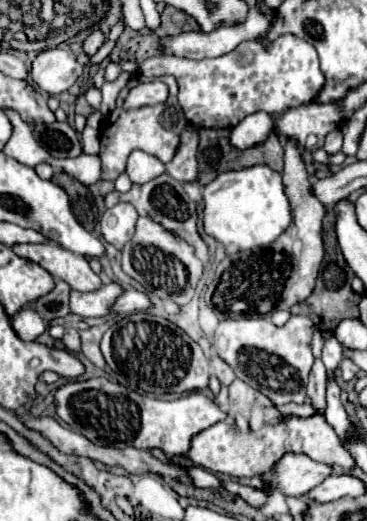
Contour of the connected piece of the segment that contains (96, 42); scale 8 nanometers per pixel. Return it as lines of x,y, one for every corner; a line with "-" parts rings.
94,29
86,39
84,39
84,53
86,55
94,55
100,47
102,47
102,43
104,43
104,33
100,31
100,29

